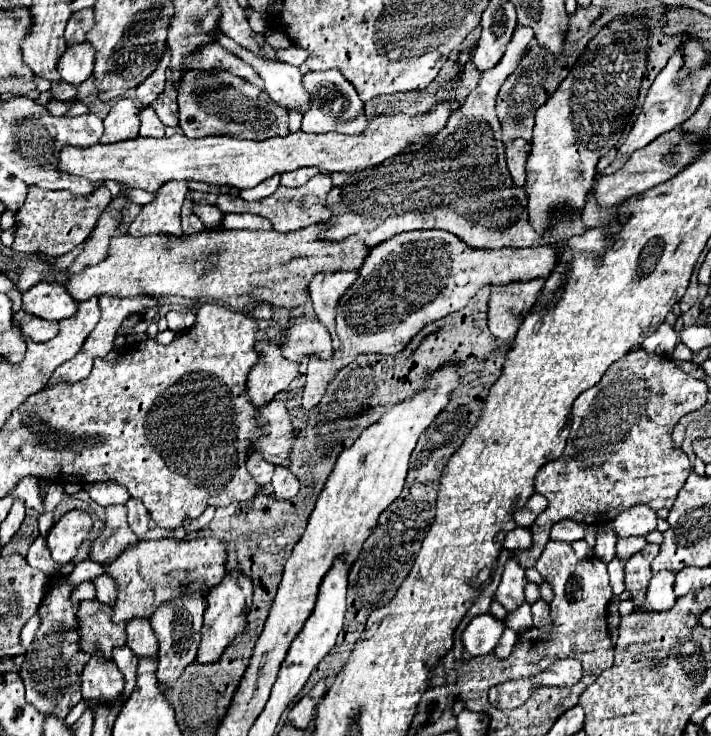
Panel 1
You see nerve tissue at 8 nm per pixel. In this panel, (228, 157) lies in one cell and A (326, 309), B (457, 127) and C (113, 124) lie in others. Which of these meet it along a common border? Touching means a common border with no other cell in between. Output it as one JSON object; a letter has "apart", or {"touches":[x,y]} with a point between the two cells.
{"A":"apart","B":{"touches":[447,119]},"C":{"touches":[119,141]}}

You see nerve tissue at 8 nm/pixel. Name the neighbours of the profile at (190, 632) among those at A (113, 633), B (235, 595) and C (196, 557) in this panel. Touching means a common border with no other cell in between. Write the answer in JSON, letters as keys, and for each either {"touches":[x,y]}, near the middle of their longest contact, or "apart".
{"A":"apart","B":{"touches":[201,628]},"C":{"touches":[177,599]}}

